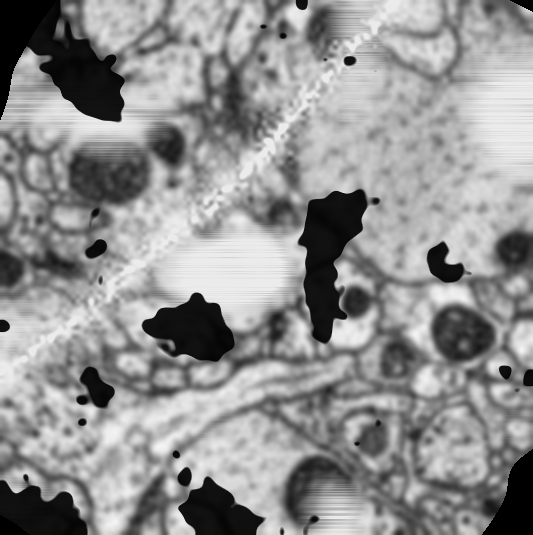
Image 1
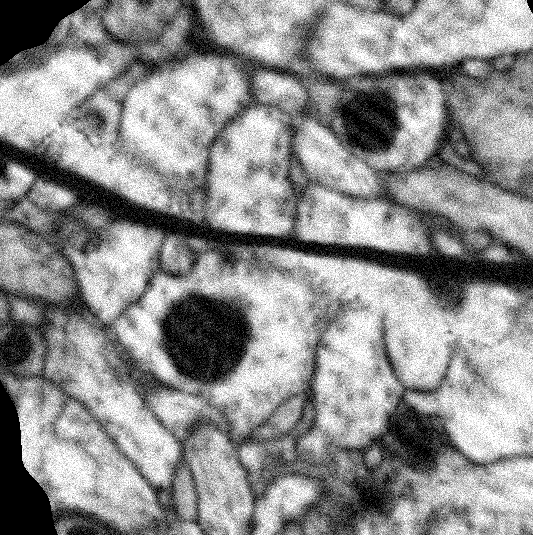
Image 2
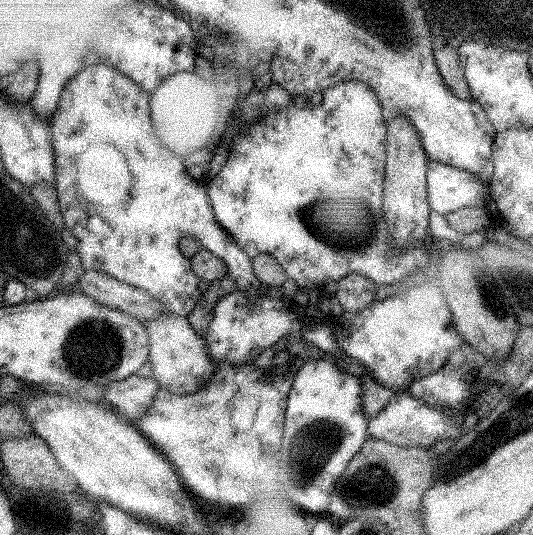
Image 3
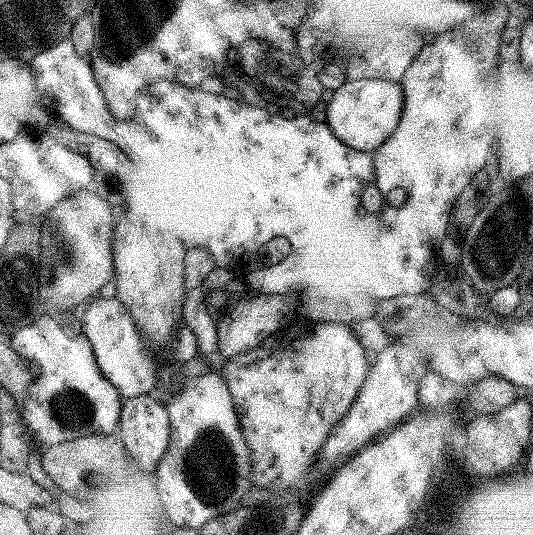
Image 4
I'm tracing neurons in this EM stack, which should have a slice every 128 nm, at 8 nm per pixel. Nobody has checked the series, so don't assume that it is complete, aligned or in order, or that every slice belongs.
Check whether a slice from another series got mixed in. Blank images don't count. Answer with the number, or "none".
1

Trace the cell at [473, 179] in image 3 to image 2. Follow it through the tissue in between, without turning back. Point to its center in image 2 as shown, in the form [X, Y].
[176, 412]

